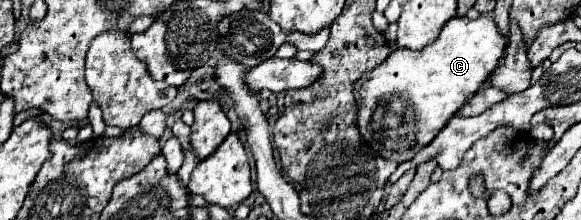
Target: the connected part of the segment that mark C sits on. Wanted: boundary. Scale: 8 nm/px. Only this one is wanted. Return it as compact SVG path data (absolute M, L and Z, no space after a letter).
M479 16L477 20L469 18L451 18L447 26L443 26L441 34L421 50L395 48L387 60L375 70L367 72L355 84L355 98L359 106L359 130L361 136L373 150L395 162L411 160L421 148L433 142L441 128L459 112L459 108L489 80L499 60L505 54L509 40L499 32L495 20L491 16Z

